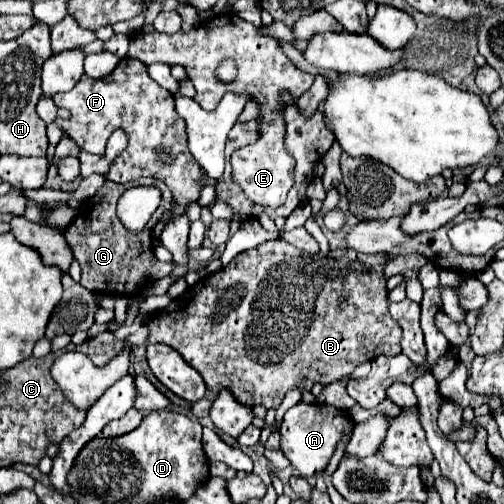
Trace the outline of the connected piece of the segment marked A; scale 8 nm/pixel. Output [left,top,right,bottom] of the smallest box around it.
[281,402,355,478]

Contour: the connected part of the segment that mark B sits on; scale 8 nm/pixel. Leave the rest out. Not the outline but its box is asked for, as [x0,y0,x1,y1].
[147,240,402,418]

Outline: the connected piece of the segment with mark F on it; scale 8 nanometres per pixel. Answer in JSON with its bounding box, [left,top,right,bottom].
[53,58,201,206]

